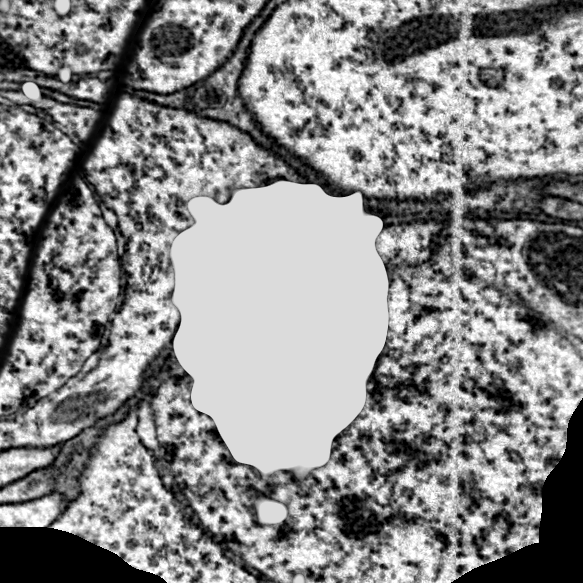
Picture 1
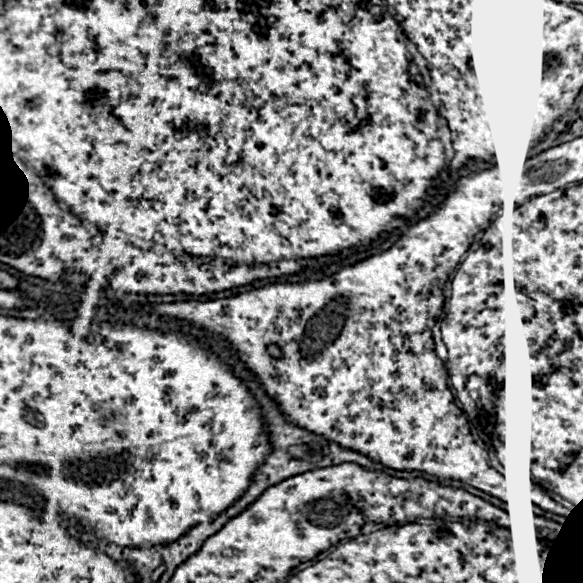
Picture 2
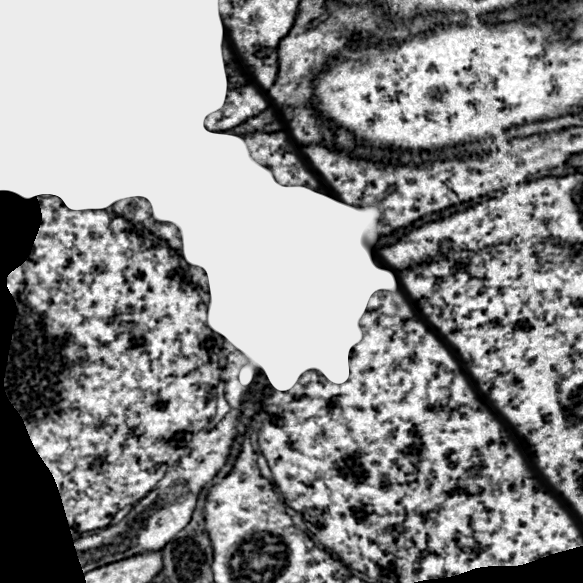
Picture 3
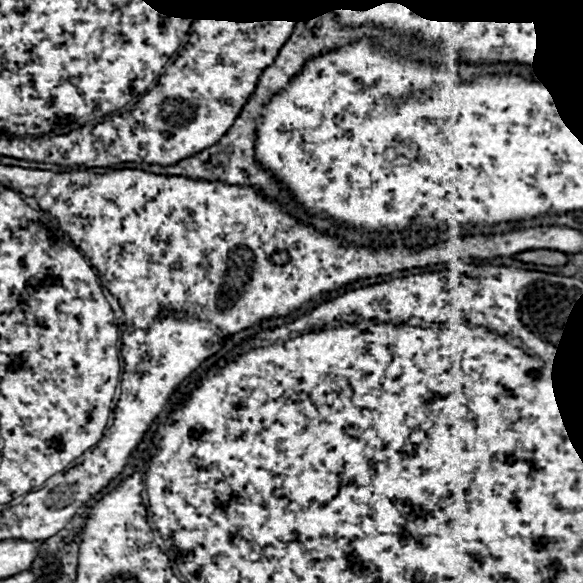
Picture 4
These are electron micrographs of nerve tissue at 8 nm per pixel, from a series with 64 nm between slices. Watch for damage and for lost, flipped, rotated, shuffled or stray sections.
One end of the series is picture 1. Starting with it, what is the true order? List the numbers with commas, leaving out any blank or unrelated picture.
1, 2, 4, 3

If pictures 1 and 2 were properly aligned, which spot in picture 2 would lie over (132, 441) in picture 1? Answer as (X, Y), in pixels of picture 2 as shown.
(456, 130)

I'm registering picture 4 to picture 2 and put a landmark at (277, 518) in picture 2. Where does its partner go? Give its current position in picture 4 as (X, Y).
(213, 97)

